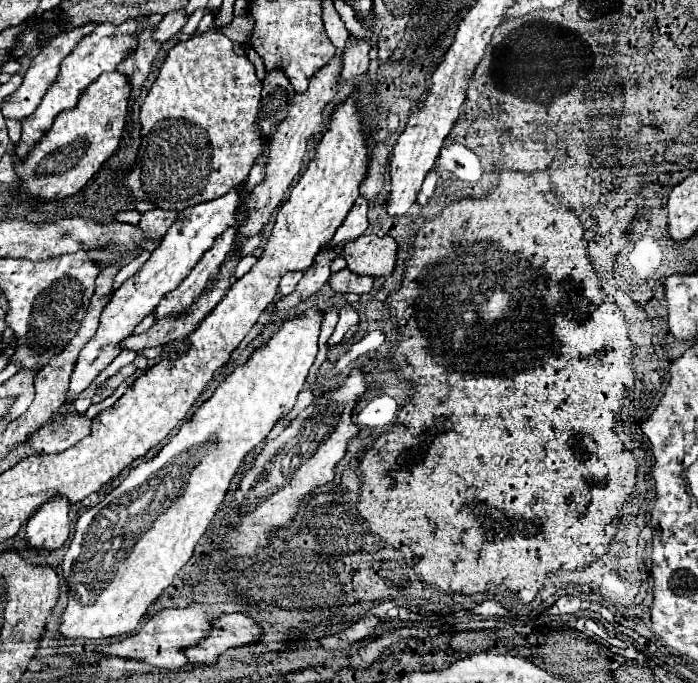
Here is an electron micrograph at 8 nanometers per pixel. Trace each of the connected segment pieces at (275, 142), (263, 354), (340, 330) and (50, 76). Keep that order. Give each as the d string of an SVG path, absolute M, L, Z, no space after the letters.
M336 54L326 66L322 66L322 70L318 70L318 74L314 74L314 78L310 80L310 86L304 94L296 94L290 102L290 110L288 116L276 126L276 132L272 136L270 142L270 150L268 150L268 164L266 164L266 176L264 180L254 186L250 198L246 200L244 206L244 220L238 226L238 236L242 238L252 238L256 234L260 234L264 230L264 226L270 222L270 216L274 214L274 210L278 208L278 204L282 202L288 186L292 184L292 180L296 178L302 158L306 154L306 142L310 138L314 138L316 134L324 132L324 108L334 100L334 96L338 94L338 78L342 72L342 54Z
M310 308L310 310L302 312L302 314L296 314L294 318L284 320L284 322L280 324L280 328L274 332L274 336L272 336L262 348L254 350L254 354L248 358L246 364L236 366L234 372L228 374L228 376L220 382L220 386L216 388L216 392L212 394L212 398L206 400L206 402L196 410L196 414L192 416L190 422L182 424L180 432L174 434L174 436L170 438L170 442L160 450L158 456L154 456L150 462L142 462L142 464L134 466L134 468L128 472L128 476L122 480L122 484L120 484L118 488L114 488L112 492L104 494L102 500L100 500L96 506L84 510L84 512L78 516L76 528L74 528L74 538L72 538L72 542L70 542L70 548L68 548L66 556L64 556L64 560L62 560L62 572L64 572L64 580L66 580L66 588L68 588L68 606L66 606L64 614L62 614L60 634L62 634L62 638L74 640L72 646L78 646L78 644L84 646L84 644L102 642L102 640L108 640L108 638L114 638L114 636L128 636L128 634L132 634L132 632L138 628L140 620L146 616L146 610L150 608L150 604L152 604L156 598L162 596L162 592L172 584L172 580L174 580L174 576L178 574L178 570L192 558L198 540L202 538L202 534L206 532L208 524L212 522L216 510L220 508L220 504L222 504L222 500L224 500L224 496L226 496L226 492L228 492L230 480L234 478L234 474L236 474L240 462L244 460L244 456L246 456L256 444L260 444L260 442L268 436L268 432L274 428L276 420L278 420L282 414L286 414L286 412L290 412L290 410L294 408L294 402L296 402L300 390L304 388L306 376L308 376L308 372L310 372L310 366L314 364L316 354L318 354L318 336L320 336L320 324L322 324L322 320L324 320L324 314L322 314L318 308Z
M346 306L339 311L339 321L336 328L328 340L328 345L333 346L342 341L349 329L358 324L359 316L351 306Z
M80 26L78 30L68 30L66 34L58 34L58 36L52 38L44 48L40 48L40 52L32 58L30 70L26 72L22 86L20 86L12 96L8 96L8 98L4 100L4 104L2 104L2 114L4 114L4 118L14 118L14 120L24 120L24 118L28 118L28 116L40 106L40 100L42 100L42 96L48 92L48 88L58 80L58 72L60 72L62 60L64 60L68 54L72 54L72 50L76 48L76 44L78 44L84 36L88 36L92 30L94 30L94 26Z

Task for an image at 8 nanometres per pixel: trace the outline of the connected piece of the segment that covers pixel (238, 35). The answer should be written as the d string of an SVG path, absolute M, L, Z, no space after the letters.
M244 14L240 18L234 18L228 26L220 28L220 32L226 34L230 40L248 42L248 38L250 38L250 26L254 26L254 22L250 22L250 14Z

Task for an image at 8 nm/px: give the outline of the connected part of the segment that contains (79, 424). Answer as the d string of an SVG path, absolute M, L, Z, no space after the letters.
M68 414L64 422L60 424L46 424L38 434L34 434L26 444L30 444L34 450L42 454L56 454L72 446L74 442L80 442L90 434L94 418L88 418L86 414Z

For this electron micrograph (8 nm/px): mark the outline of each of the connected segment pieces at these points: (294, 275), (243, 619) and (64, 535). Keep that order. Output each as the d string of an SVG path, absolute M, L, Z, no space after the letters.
M288 272L288 274L284 274L282 280L280 280L280 288L278 288L280 294L282 296L292 294L294 288L296 288L296 284L300 282L300 278L302 278L302 272Z
M228 614L214 624L214 630L210 630L206 642L202 642L202 646L192 646L190 650L186 650L186 656L194 664L214 666L224 650L256 644L260 642L262 634L264 632L260 624L254 622L250 616Z
M54 500L52 504L40 506L38 514L30 518L26 524L26 546L34 550L58 550L64 546L70 534L70 520L68 520L70 504L62 500Z

